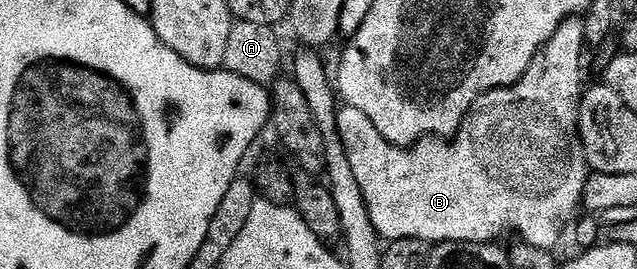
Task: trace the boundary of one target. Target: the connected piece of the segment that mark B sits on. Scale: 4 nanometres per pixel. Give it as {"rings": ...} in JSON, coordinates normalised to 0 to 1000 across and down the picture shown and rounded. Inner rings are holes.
{"rings":[[[914,71],[889,74],[871,115],[868,141],[862,141],[857,171],[841,201],[830,260],[824,260],[824,275],[813,305],[796,327],[776,327],[772,342],[763,342],[761,353],[749,364],[749,379],[736,409],[736,424],[728,439],[725,468],[710,520],[666,513],[644,550],[626,550],[622,535],[614,535],[604,513],[598,513],[598,498],[592,498],[592,468],[586,468],[586,454],[579,454],[579,439],[573,439],[573,424],[567,424],[567,409],[543,394],[534,398],[531,405],[532,435],[529,439],[532,509],[542,543],[542,572],[548,584],[548,617],[560,658],[560,691],[567,691],[567,721],[573,736],[579,810],[586,810],[586,840],[592,840],[597,881],[608,900],[630,885],[655,885],[656,892],[669,892],[678,914],[699,907],[703,892],[769,907],[782,896],[785,888],[782,877],[790,859],[796,859],[810,862],[815,874],[813,888],[830,914],[871,929],[871,918],[878,907],[878,888],[884,877],[884,859],[890,848],[890,829],[893,829],[893,848],[898,822],[904,814],[903,784],[911,784],[915,755],[915,710],[925,651],[918,558],[909,509],[909,368],[918,338],[915,312],[918,238],[917,227],[914,238],[912,227],[903,223],[903,178],[917,175],[917,164]]]}

